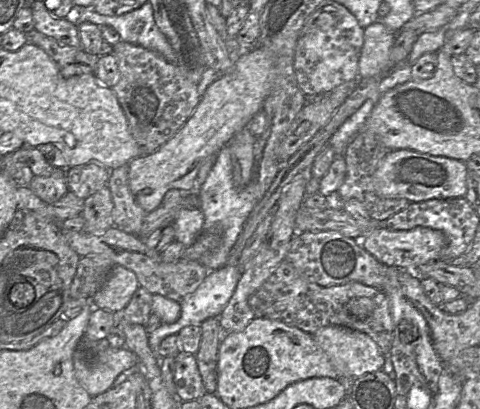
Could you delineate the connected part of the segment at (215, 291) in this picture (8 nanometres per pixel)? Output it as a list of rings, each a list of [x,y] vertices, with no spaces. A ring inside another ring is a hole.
[[[227,264],[216,271],[209,271],[206,278],[191,294],[185,296],[180,302],[180,317],[173,323],[161,323],[153,332],[148,334],[149,346],[156,351],[161,341],[170,335],[175,335],[189,325],[201,325],[203,321],[212,317],[219,317],[230,300],[241,276],[241,270],[236,264]]]

